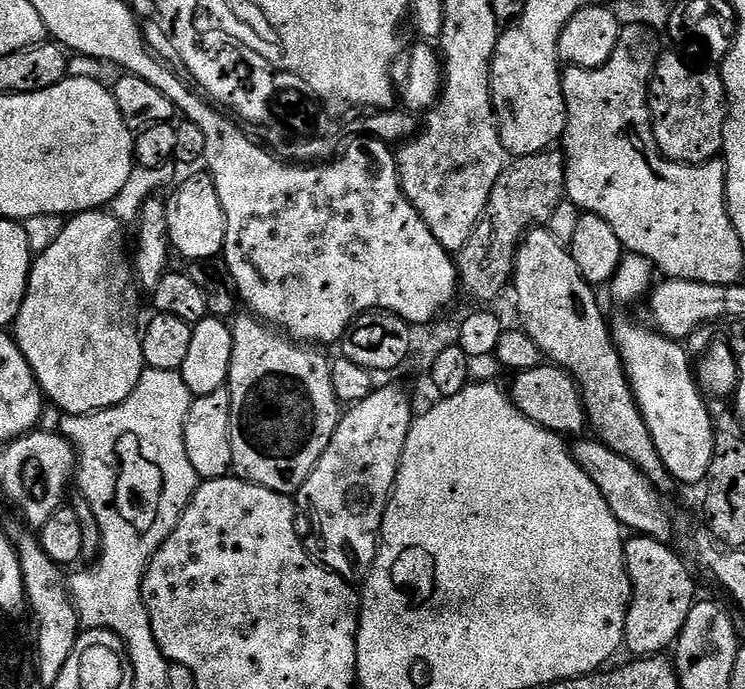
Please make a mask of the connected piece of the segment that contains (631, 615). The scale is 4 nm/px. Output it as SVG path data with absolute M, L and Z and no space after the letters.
M639 534L633 535L631 539L624 545L624 561L628 567L628 576L632 580L632 603L628 605L628 617L626 618L626 630L624 631L624 642L627 651L632 651L631 655L636 658L647 658L649 656L659 656L667 653L675 645L677 638L680 636L680 631L684 628L686 618L690 614L694 601L697 599L698 593L696 593L696 584L692 581L692 576L688 573L688 568L679 560L678 557L672 553L673 549L669 545L663 544L662 541L656 540L652 536L641 536Z

